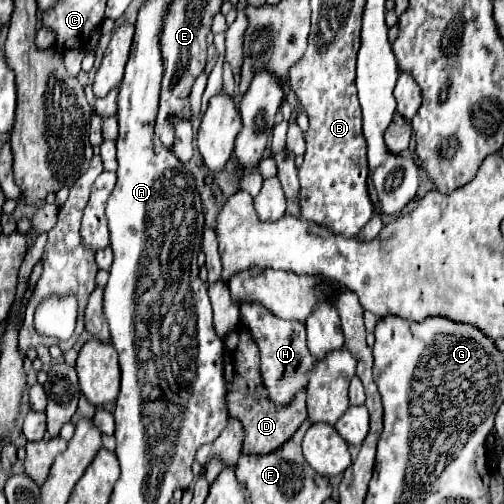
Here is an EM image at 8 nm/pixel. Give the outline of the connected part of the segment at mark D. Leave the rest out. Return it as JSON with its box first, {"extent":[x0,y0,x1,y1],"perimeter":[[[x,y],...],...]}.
{"extent":[225,326,307,454],"perimeter":[[[237,326],[237,332],[233,332],[227,338],[227,344],[225,344],[225,382],[227,382],[227,414],[237,418],[245,428],[243,454],[267,454],[275,450],[279,444],[287,442],[295,434],[295,430],[301,426],[301,422],[307,418],[303,390],[299,390],[299,394],[295,396],[295,400],[291,400],[289,406],[279,408],[267,402],[267,394],[263,392],[261,380],[259,380],[259,352],[255,352],[255,344],[251,344],[251,336],[247,336],[247,332],[243,332],[243,328],[239,326]]]}

